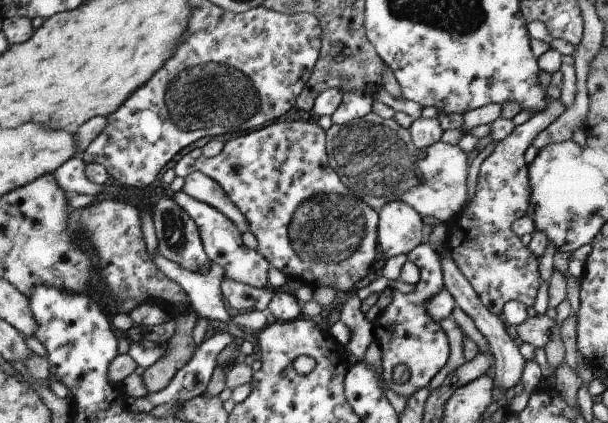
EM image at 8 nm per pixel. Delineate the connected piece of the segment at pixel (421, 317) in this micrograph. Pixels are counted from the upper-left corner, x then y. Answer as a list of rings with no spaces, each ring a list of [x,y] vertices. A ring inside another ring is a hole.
[[[426,242],[417,246],[407,255],[420,271],[420,280],[415,290],[404,293],[391,289],[391,302],[385,306],[377,316],[371,316],[374,341],[381,350],[381,366],[384,382],[390,390],[403,397],[411,397],[415,392],[428,387],[431,380],[447,364],[450,356],[449,340],[443,332],[440,322],[433,320],[427,310],[425,302],[431,300],[445,287],[443,268],[438,252],[435,252]],[[404,364],[410,371],[410,378],[404,384],[393,380],[393,369]]]

